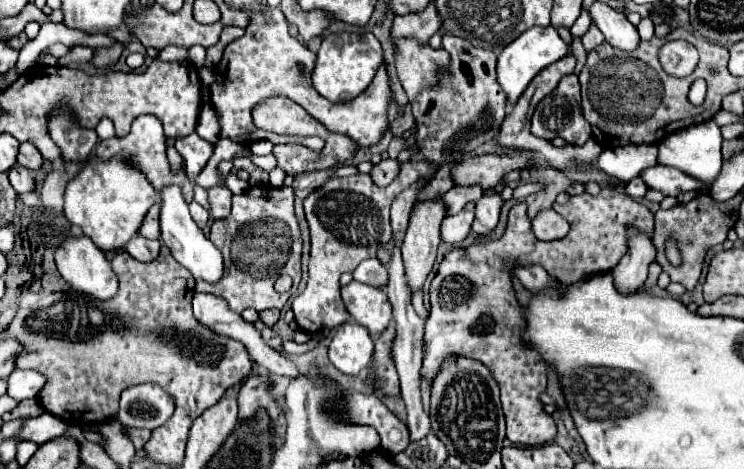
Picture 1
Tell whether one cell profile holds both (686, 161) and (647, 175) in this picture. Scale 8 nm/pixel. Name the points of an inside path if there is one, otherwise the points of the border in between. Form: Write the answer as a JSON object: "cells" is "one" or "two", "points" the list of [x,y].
{"cells":"two","points":[[658,164],[678,168],[678,170],[682,170],[683,173],[689,174],[691,177],[697,178],[706,186]]}

